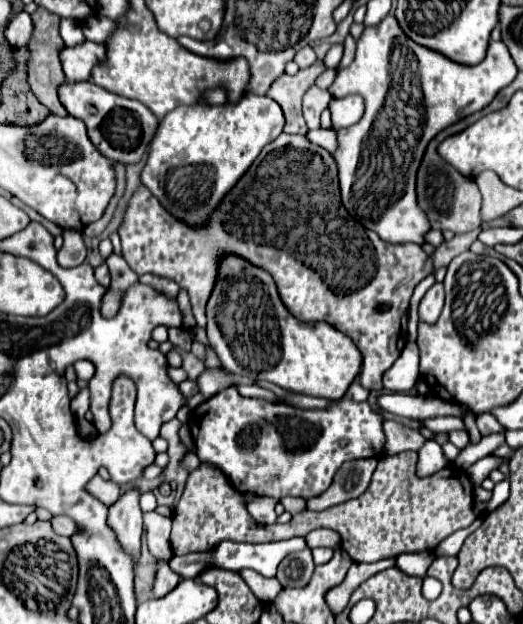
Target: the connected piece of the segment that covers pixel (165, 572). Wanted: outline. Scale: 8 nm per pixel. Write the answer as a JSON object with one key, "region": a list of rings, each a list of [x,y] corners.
{"region":[[[162,563],[160,569],[158,569],[158,573],[156,573],[154,587],[152,587],[154,597],[164,597],[164,595],[170,593],[178,583],[180,583],[180,577],[178,577],[166,563]]]}

